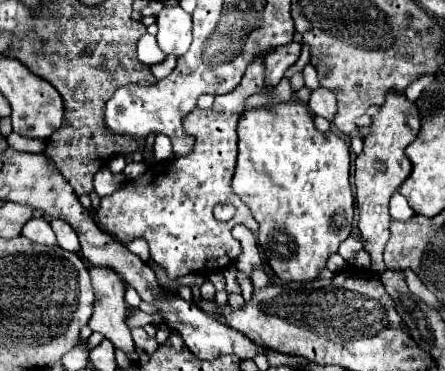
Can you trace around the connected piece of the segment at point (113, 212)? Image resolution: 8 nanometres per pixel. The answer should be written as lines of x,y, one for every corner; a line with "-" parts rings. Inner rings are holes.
253,62
241,84
225,96
215,96
215,104
209,110
193,110
185,118
185,130
195,134
195,150
189,158
175,158
167,162
157,162
147,168
147,172
121,186
117,192
101,198
95,210
99,224
121,244
133,242
133,238
145,238
151,250
151,258
161,264
169,278
185,276
189,272
211,274
223,268
225,244
229,246
227,258
235,260
239,256
239,242
231,236
233,226
243,224
257,232
257,222
241,198
231,190
231,178
237,160
237,122
245,112
245,100
261,92
263,86
263,62
-
217,204
233,204
237,214
229,222
219,222
213,216

